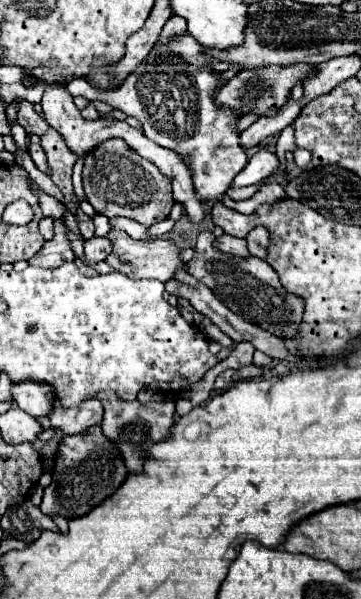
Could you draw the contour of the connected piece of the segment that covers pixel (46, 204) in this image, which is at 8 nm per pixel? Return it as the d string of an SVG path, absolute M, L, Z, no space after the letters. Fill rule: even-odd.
M39 189L39 201L41 201L41 209L43 209L43 215L53 219L53 221L63 221L65 223L65 205L49 195L45 195L41 189Z

